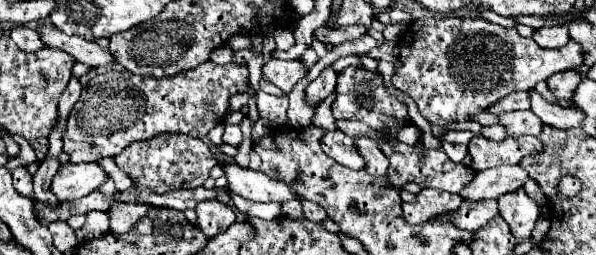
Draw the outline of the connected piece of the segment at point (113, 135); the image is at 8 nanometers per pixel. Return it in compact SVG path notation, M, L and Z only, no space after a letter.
M212 61L202 63L196 69L182 71L174 75L174 79L154 79L154 77L140 77L130 71L116 71L108 69L106 73L98 73L88 79L88 85L82 87L82 95L74 105L68 129L64 135L64 151L70 155L70 163L90 163L98 157L114 157L124 147L128 147L134 139L152 139L154 135L162 133L184 133L190 137L204 139L210 129L224 123L224 117L230 111L230 97L236 93L248 91L248 67L238 65L216 65Z

